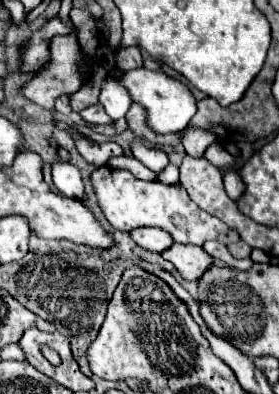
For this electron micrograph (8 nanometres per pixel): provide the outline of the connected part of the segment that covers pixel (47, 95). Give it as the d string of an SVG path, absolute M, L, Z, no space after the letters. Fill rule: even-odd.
M57 36L51 42L51 62L23 86L23 94L35 104L53 110L59 96L69 96L81 88L81 74L77 60L83 54L77 38Z

